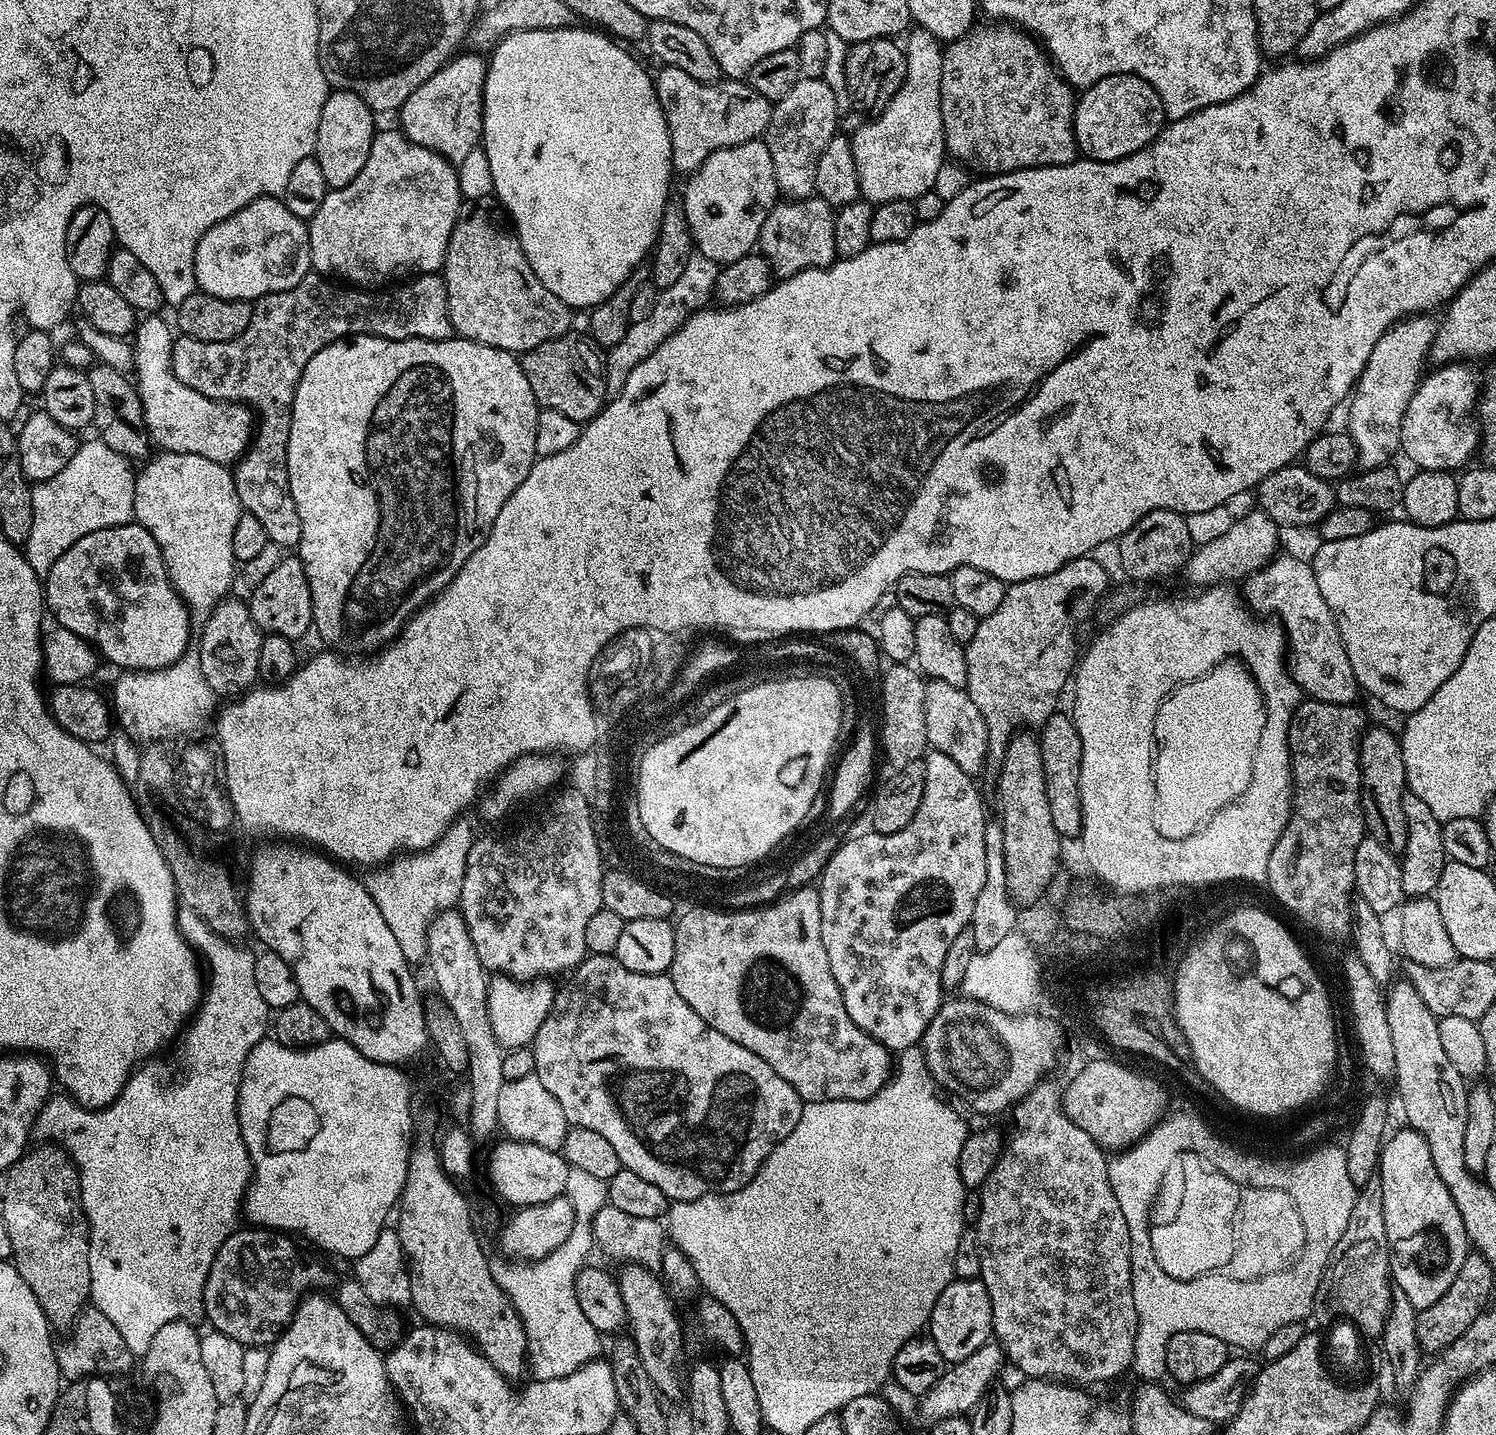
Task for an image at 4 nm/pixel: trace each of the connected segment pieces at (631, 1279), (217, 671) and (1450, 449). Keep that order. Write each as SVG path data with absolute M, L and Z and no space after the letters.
M624 1266L618 1272L622 1300L628 1314L627 1325L630 1329L632 1341L636 1344L638 1358L642 1358L642 1366L646 1366L646 1374L650 1374L650 1382L654 1382L657 1392L665 1401L681 1399L682 1372L680 1376L680 1359L684 1356L684 1336L680 1333L680 1320L676 1317L673 1297L670 1295L665 1281L655 1271L639 1266Z
M235 594L220 601L207 613L204 629L200 632L200 669L210 690L220 698L236 698L257 683L258 650L262 650L264 636L254 622L247 603Z
M1457 362L1432 370L1436 372L1429 371L1410 398L1410 406L1406 406L1406 414L1402 418L1400 452L1408 455L1417 464L1417 469L1425 472L1452 472L1463 469L1469 463L1467 460L1477 455L1478 424L1474 419L1474 409L1478 404L1478 376L1468 368L1471 367Z

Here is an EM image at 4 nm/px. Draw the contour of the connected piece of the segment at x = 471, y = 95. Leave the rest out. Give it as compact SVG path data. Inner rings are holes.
M463 54L453 56L433 76L426 78L426 82L422 82L422 86L418 86L418 90L414 90L414 94L410 94L410 98L406 98L404 105L399 108L399 127L404 135L409 136L418 146L426 146L453 162L466 159L475 148L477 151L484 131L484 83L487 73L485 57Z

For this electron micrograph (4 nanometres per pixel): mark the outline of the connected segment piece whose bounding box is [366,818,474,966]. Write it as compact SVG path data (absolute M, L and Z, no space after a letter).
M468 818L456 820L442 834L442 838L432 848L425 848L422 852L411 854L400 854L395 857L387 866L381 867L366 880L366 887L370 898L374 898L374 906L386 918L386 926L390 926L390 934L402 946L402 954L407 958L409 965L416 966L416 963L423 961L428 955L428 925L436 919L436 915L448 909L455 909L460 902L462 894L462 878L466 874L466 858L472 849L474 833L472 824Z

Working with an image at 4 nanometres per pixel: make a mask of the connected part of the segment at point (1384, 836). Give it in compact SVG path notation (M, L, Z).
M1370 728L1360 738L1360 809L1364 811L1364 827L1371 839L1382 842L1386 850L1400 854L1406 846L1407 832L1402 810L1406 781L1400 736L1388 728Z

